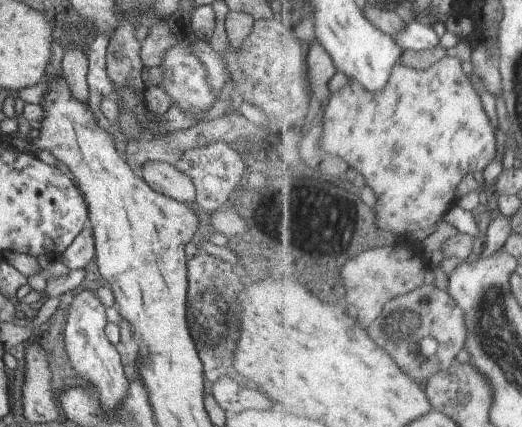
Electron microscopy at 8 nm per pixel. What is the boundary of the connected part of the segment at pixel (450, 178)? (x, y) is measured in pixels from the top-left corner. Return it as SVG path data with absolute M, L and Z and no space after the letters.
M444 56L423 70L404 65L400 61L391 75L392 85L388 85L386 93L370 91L354 78L348 78L348 85L342 91L332 94L330 109L327 107L322 117L321 148L334 156L340 155L350 167L358 169L366 177L378 199L374 207L378 215L378 227L401 239L405 234L412 235L422 229L430 229L442 220L444 214L456 205L456 189L460 181L468 173L482 171L496 157L498 141L497 131L490 125L480 95L464 73L460 59Z

